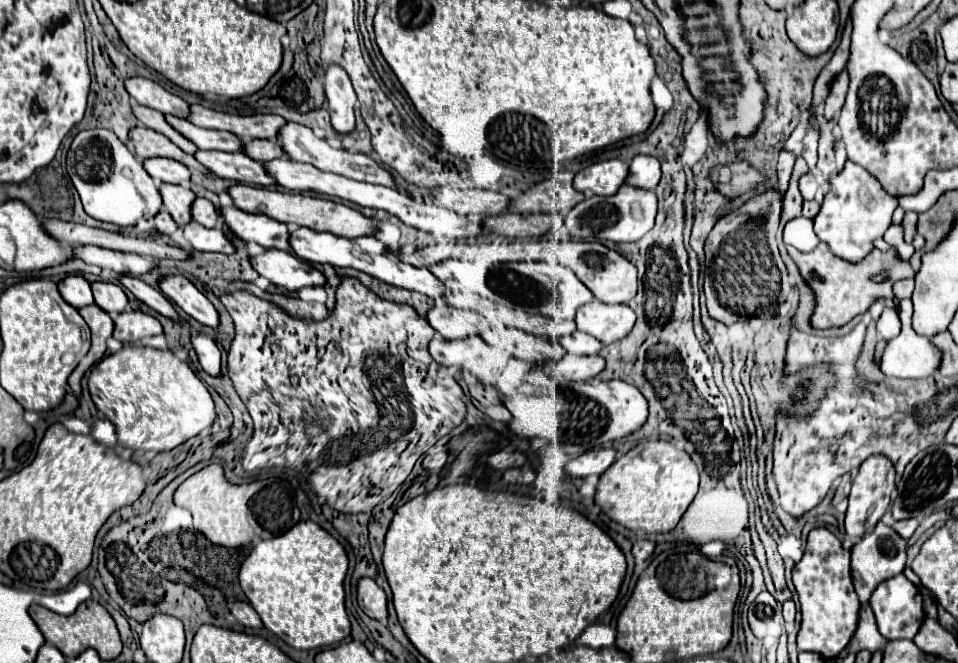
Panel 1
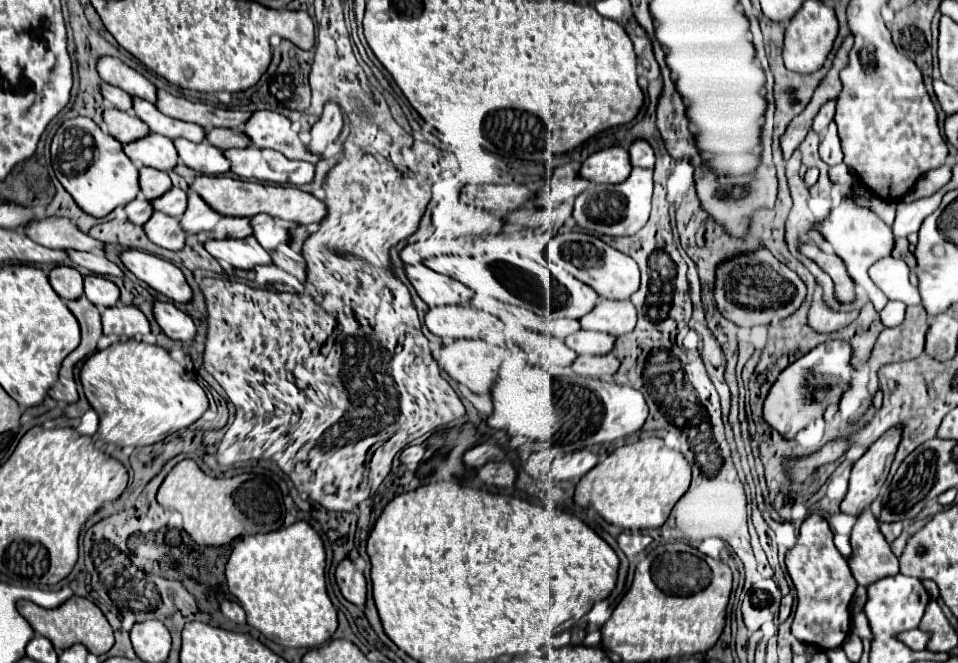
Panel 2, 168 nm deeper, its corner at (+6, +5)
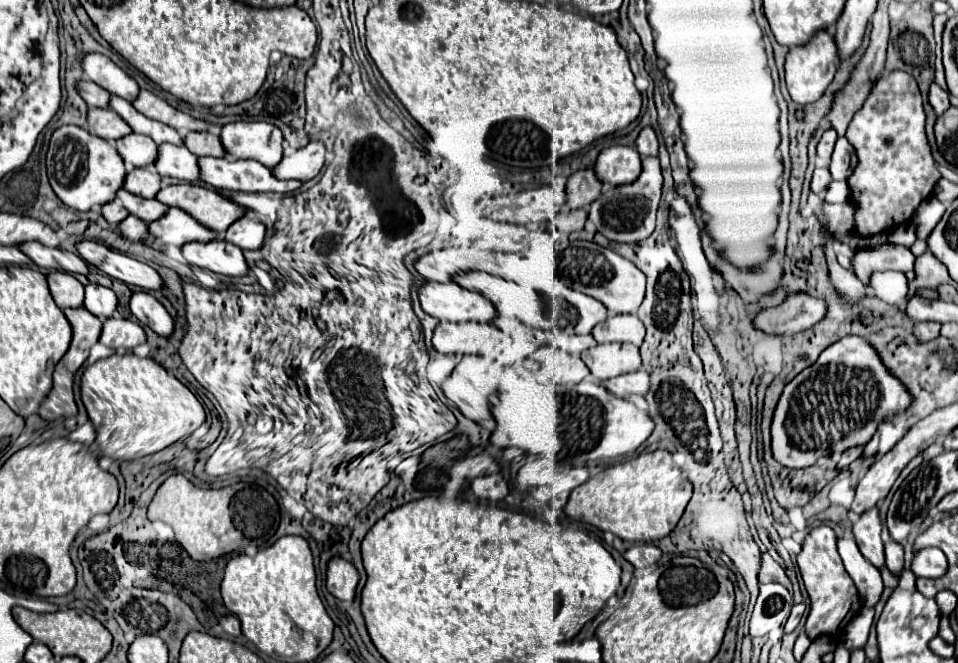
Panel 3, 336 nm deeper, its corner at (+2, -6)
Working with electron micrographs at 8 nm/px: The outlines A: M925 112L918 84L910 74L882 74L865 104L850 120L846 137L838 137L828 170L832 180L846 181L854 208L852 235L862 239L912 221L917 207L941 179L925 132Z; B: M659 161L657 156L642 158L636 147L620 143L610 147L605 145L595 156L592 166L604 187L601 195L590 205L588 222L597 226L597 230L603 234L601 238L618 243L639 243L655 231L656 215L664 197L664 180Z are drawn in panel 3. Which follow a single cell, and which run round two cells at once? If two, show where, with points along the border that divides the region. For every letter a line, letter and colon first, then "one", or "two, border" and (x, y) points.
A: two, border (846, 136), (846, 139), (853, 146), (856, 159), (855, 167), (846, 181)
B: two, border (642, 158), (640, 173), (630, 183), (619, 183), (614, 186), (612, 184), (604, 185)

